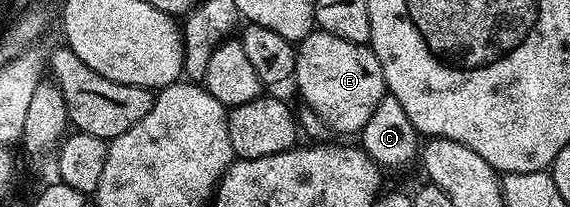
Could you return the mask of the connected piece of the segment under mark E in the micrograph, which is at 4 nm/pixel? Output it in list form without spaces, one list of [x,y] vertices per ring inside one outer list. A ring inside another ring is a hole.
[[[319,29],[299,40],[295,83],[310,110],[329,128],[344,135],[363,131],[366,121],[370,121],[370,113],[378,109],[378,101],[386,93],[382,65],[371,46],[342,41],[342,37]]]

